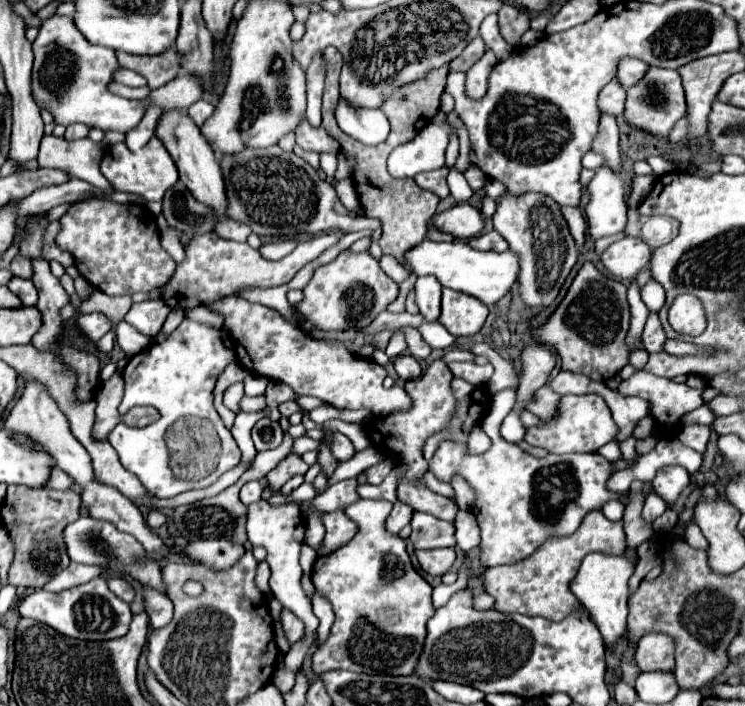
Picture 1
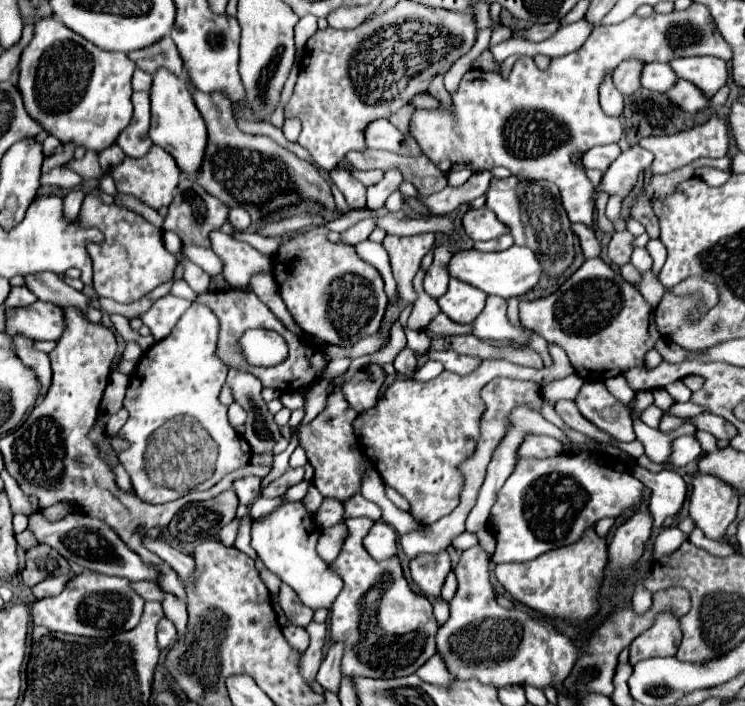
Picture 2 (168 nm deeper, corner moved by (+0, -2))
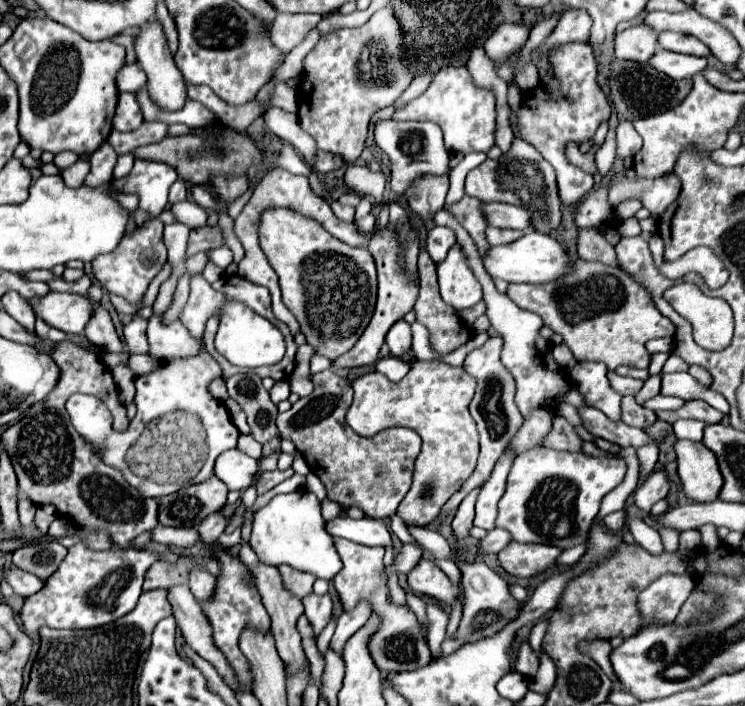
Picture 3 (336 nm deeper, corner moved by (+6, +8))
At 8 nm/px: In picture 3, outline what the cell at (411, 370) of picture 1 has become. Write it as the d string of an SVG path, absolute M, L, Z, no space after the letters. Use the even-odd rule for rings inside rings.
M400 320L396 322L388 336L386 336L386 344L390 346L390 352L392 356L404 356L410 346L412 346L412 330L410 330L410 324L406 320Z

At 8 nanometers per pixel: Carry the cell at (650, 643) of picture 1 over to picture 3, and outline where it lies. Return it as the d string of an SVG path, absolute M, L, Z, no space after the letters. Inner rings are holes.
M664 574L644 592L640 592L640 612L644 614L640 626L648 622L672 622L678 610L686 602L694 588L694 578L690 574Z

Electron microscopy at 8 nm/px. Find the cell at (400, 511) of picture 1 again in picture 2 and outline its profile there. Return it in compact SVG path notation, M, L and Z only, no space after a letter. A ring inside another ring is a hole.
M376 522L364 538L364 548L372 558L386 560L398 550L398 532L386 522Z

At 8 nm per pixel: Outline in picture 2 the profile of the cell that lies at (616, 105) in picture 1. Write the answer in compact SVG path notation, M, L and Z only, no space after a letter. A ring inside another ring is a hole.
M628 60L626 64L620 64L614 70L612 80L614 80L616 90L622 96L630 96L640 88L640 84L638 84L638 72L640 70L642 70L642 62L636 62L636 60Z

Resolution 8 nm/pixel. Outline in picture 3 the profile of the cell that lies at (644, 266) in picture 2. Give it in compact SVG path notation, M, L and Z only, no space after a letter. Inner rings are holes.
M632 216L632 218L624 220L624 222L618 226L618 232L620 232L620 236L638 236L638 234L640 234L640 224L638 224L638 220Z

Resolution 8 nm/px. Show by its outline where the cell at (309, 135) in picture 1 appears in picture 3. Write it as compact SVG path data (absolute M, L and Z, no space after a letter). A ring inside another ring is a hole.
M392 8L378 10L364 26L320 38L304 58L304 78L296 88L300 126L318 142L320 150L340 156L346 164L356 162L364 150L372 114L392 106L414 78L414 70L406 70L408 62L400 62L398 56L400 24L392 18Z

